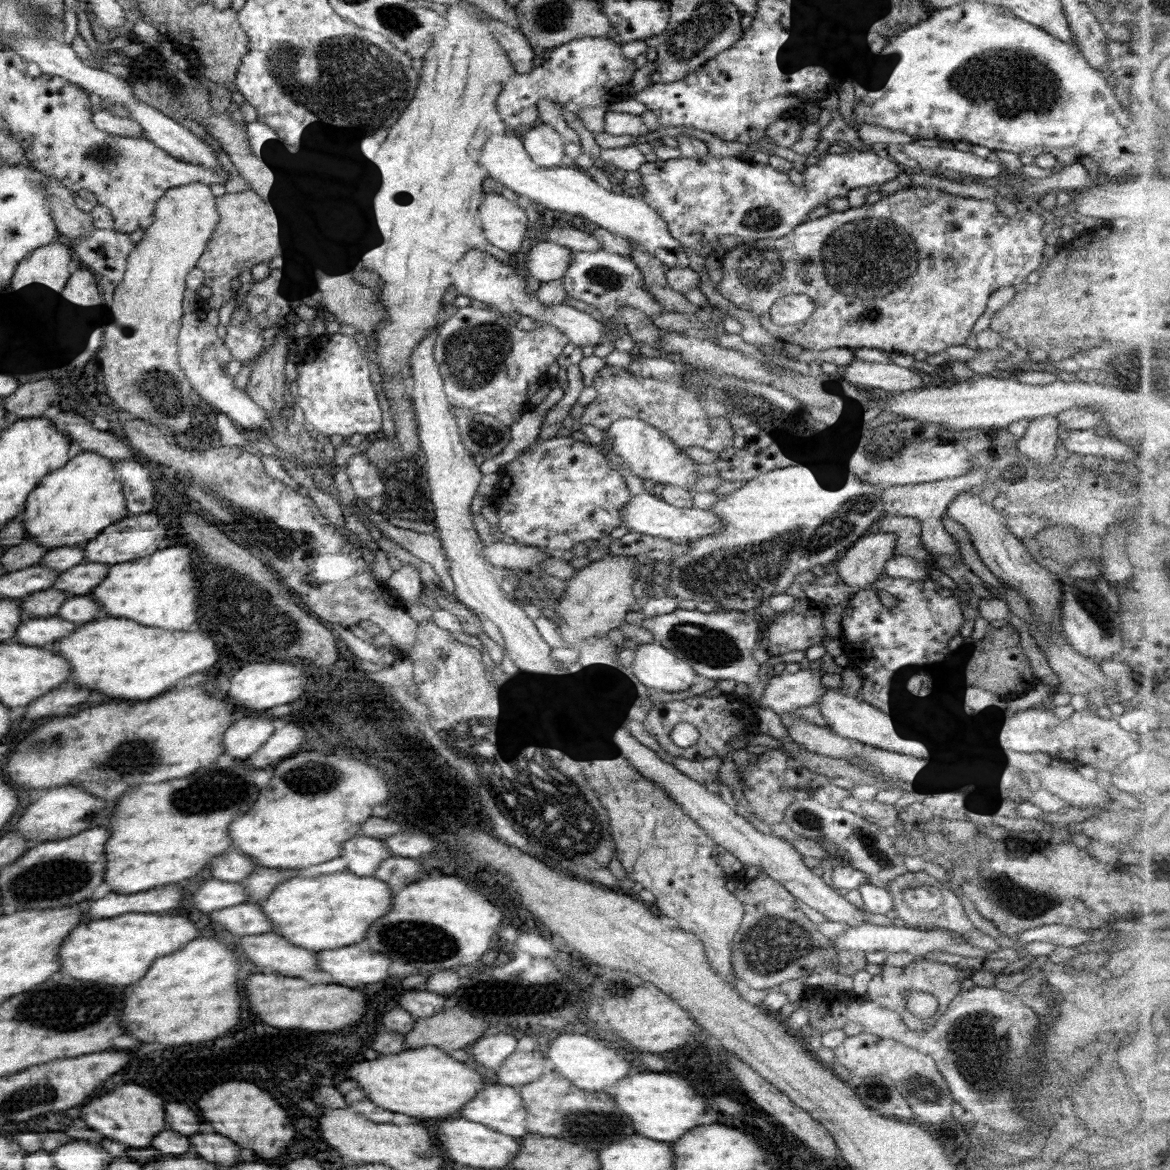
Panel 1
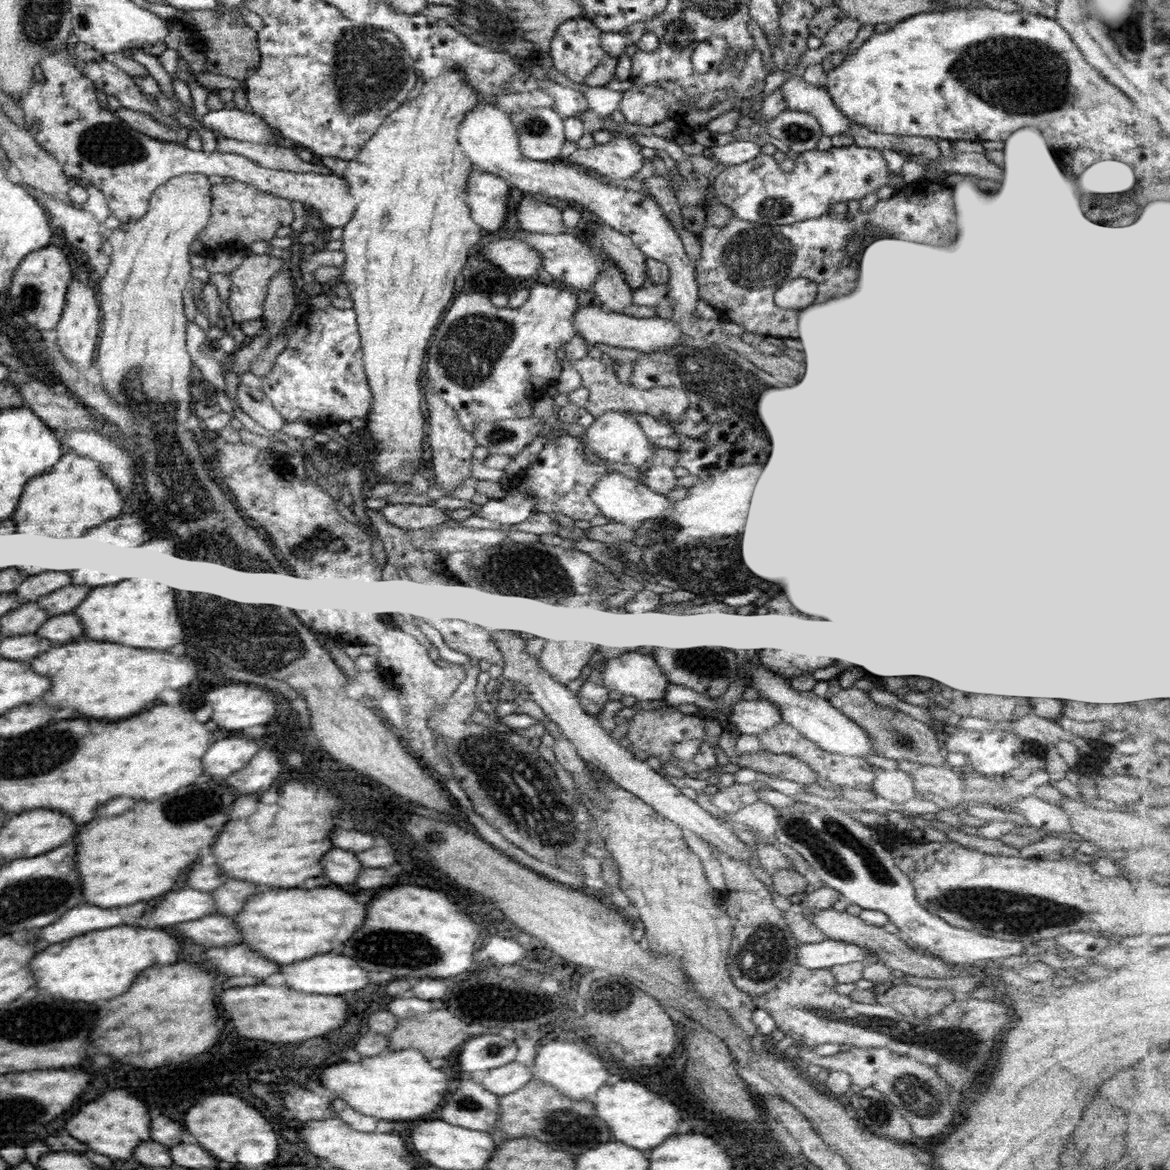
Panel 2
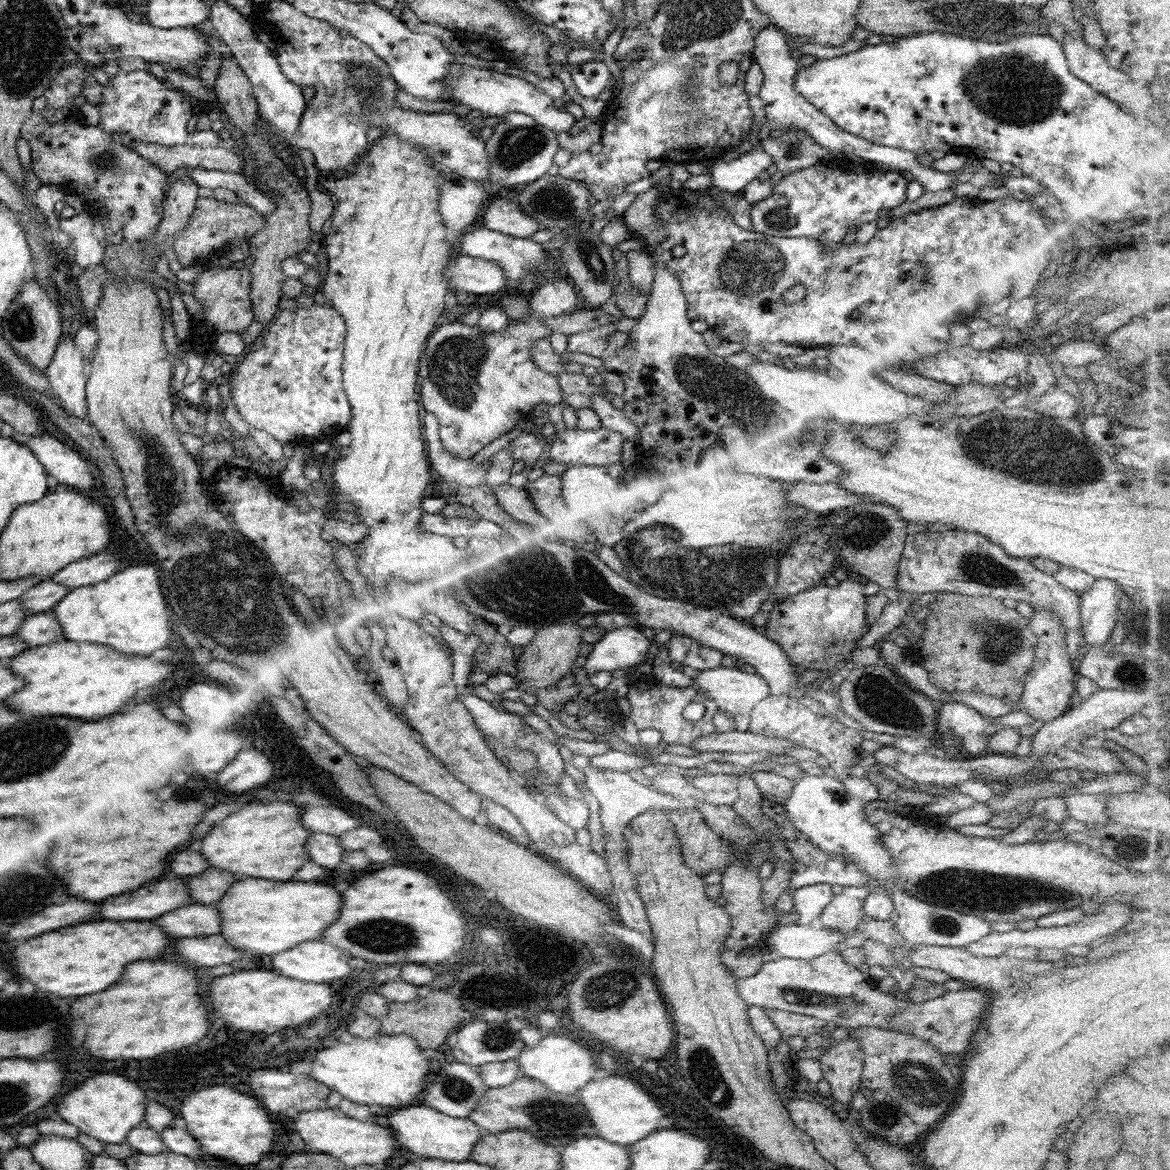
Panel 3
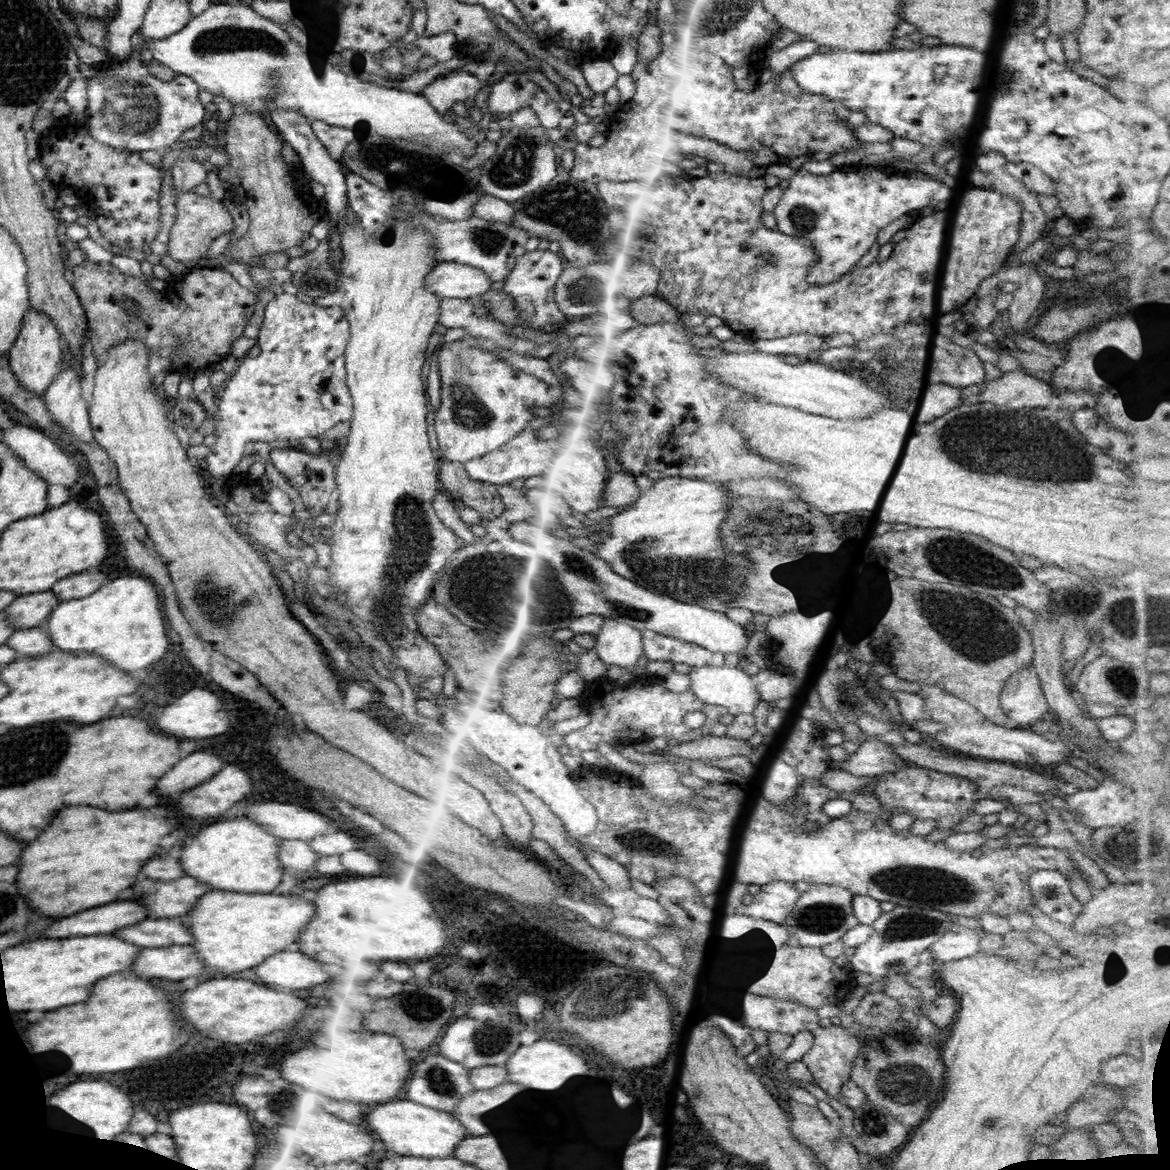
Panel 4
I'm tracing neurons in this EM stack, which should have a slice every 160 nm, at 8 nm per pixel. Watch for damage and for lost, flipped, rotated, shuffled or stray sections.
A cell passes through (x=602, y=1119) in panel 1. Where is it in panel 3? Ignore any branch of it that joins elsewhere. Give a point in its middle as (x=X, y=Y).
(x=528, y=1105)

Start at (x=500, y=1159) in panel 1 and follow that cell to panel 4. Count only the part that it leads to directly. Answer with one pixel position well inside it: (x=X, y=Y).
(x=411, y=1130)

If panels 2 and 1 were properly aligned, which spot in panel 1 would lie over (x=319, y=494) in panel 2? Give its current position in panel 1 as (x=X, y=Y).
(x=318, y=508)

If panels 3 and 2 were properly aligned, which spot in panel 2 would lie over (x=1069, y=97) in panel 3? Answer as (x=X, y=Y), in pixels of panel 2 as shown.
(x=1076, y=84)

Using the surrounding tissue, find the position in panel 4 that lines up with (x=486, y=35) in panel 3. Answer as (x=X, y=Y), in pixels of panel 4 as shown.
(x=496, y=38)

